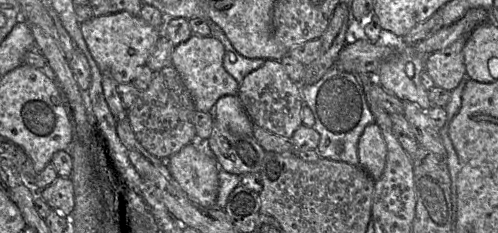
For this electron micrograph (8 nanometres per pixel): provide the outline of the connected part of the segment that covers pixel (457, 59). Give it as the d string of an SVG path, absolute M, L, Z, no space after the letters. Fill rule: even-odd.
M461 38L445 49L426 56L425 71L435 87L453 91L466 74L463 49L467 38Z

